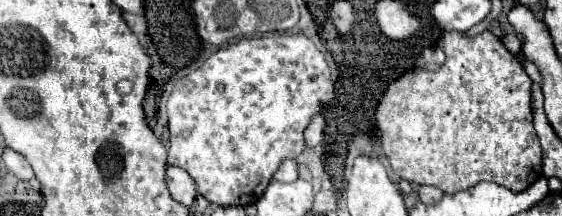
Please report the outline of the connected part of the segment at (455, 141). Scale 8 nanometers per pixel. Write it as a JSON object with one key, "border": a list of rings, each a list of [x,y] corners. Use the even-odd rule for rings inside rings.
{"border":[[[484,30],[476,36],[468,36],[464,32],[446,32],[442,38],[442,50],[446,54],[446,62],[438,68],[438,70],[422,70],[422,68],[414,68],[410,72],[406,72],[400,80],[392,82],[392,86],[388,86],[386,94],[382,96],[378,108],[376,108],[376,120],[378,120],[378,130],[384,130],[384,134],[380,136],[382,148],[390,160],[392,170],[408,182],[414,182],[418,186],[436,186],[440,188],[444,194],[454,194],[454,192],[462,192],[468,190],[472,186],[476,186],[478,182],[486,180],[486,182],[496,182],[512,192],[522,192],[526,190],[532,182],[536,182],[536,178],[542,176],[542,148],[538,142],[538,136],[534,132],[532,126],[532,112],[530,112],[530,86],[532,80],[528,78],[528,74],[524,72],[524,68],[514,60],[514,56],[504,48],[502,40],[498,36],[494,36],[490,30]]]}

